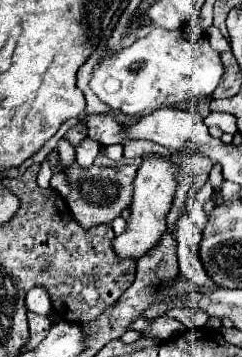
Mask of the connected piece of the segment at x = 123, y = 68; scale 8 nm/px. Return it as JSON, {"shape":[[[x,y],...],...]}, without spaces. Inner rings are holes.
{"shape":[[[154,29],[154,33],[140,39],[132,47],[108,57],[94,71],[90,89],[112,109],[126,115],[148,115],[166,105],[210,97],[220,83],[222,73],[224,67],[220,63],[220,53],[214,51],[206,39],[192,41],[182,29]]]}

